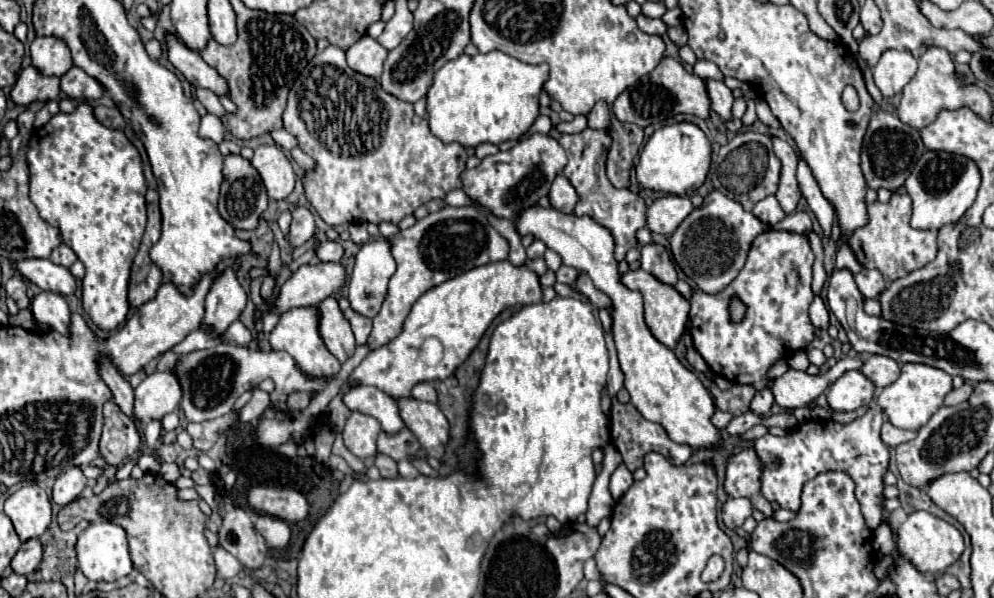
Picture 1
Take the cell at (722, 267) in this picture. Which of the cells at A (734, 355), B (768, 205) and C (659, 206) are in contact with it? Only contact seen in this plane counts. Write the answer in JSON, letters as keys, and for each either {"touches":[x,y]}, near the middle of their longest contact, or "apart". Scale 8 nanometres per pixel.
{"A":{"touches":[739,271]},"B":{"touches":[759,219]},"C":{"touches":[682,221]}}

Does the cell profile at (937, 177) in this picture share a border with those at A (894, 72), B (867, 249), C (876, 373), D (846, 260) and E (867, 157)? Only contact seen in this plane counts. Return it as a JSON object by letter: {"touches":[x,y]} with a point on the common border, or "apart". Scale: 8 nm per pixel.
{"A":"apart","B":{"touches":[911,215]},"C":"apart","D":"apart","E":{"touches":[912,169]}}

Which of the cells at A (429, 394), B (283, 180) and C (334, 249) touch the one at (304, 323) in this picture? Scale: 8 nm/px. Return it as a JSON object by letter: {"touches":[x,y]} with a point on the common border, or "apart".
{"A":"apart","B":"apart","C":"apart"}

